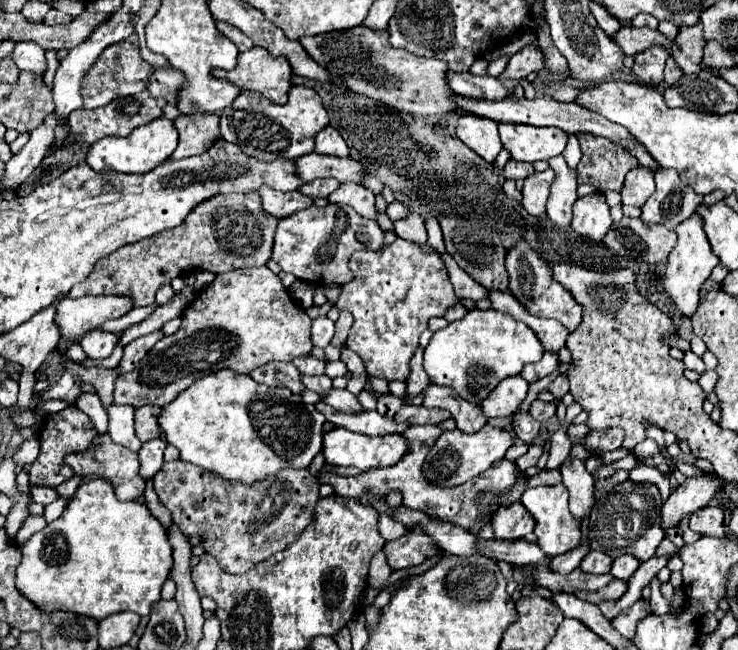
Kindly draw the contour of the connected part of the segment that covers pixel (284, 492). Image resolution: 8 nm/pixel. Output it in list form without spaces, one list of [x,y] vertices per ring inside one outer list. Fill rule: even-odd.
[[[173,460],[165,462],[153,476],[153,488],[159,502],[171,512],[173,524],[191,544],[203,546],[229,574],[245,574],[257,566],[257,562],[285,550],[313,520],[313,506],[319,500],[319,478],[307,468],[283,468],[275,472],[273,478],[243,484],[225,482],[225,478],[209,474],[191,462]]]

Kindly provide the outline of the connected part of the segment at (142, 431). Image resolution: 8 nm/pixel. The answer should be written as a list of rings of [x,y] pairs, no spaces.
[[[139,406],[135,408],[135,434],[141,442],[149,442],[161,436],[161,428],[157,426],[157,414],[161,408],[157,406]]]

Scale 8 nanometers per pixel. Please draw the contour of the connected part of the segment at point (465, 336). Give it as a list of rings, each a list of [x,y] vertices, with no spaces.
[[[489,308],[469,310],[461,320],[437,330],[425,348],[423,366],[433,384],[449,386],[467,402],[481,404],[503,378],[519,374],[525,364],[537,362],[541,356],[543,346],[529,326]]]

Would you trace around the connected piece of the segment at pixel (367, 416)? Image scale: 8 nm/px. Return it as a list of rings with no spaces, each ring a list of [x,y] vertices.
[[[325,402],[315,404],[315,408],[325,414],[325,418],[335,424],[335,426],[343,426],[343,428],[351,428],[353,432],[361,432],[361,434],[369,434],[369,436],[385,436],[385,434],[397,434],[397,432],[405,432],[409,426],[407,424],[397,424],[393,418],[383,418],[379,412],[369,412],[363,410],[359,414],[345,414],[345,412],[337,412],[335,408],[327,406]]]

